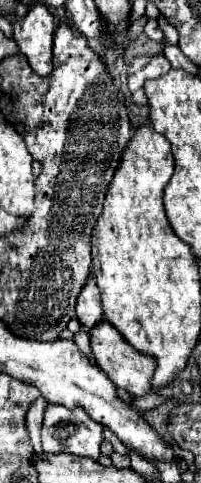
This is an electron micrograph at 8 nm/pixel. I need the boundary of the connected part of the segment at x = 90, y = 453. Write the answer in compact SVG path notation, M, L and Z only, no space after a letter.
M49 403L45 407L41 441L47 453L73 453L79 457L101 457L101 435L103 427L87 417L81 407L67 409L63 405Z

